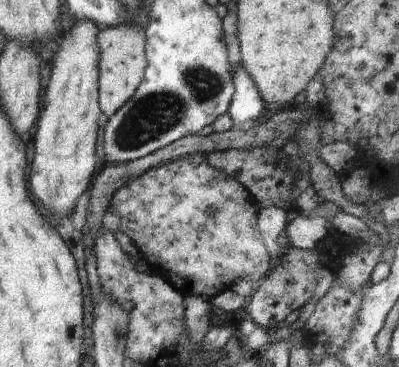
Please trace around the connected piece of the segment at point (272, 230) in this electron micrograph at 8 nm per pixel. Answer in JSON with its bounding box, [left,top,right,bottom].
[259,206,290,258]

